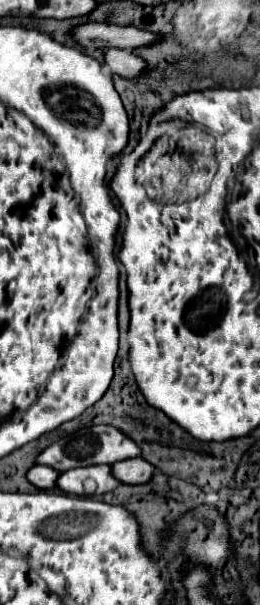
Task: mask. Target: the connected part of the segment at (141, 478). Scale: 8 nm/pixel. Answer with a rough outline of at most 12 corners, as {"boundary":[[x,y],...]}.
{"boundary":[[141,457],[119,461],[113,475],[127,485],[153,479],[155,467]]}

